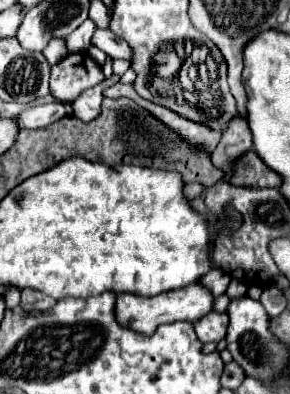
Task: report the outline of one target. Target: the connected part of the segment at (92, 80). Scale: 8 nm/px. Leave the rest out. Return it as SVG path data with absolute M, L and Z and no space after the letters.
M74 52L50 66L50 92L60 102L74 102L80 92L104 80L102 68L88 52Z

